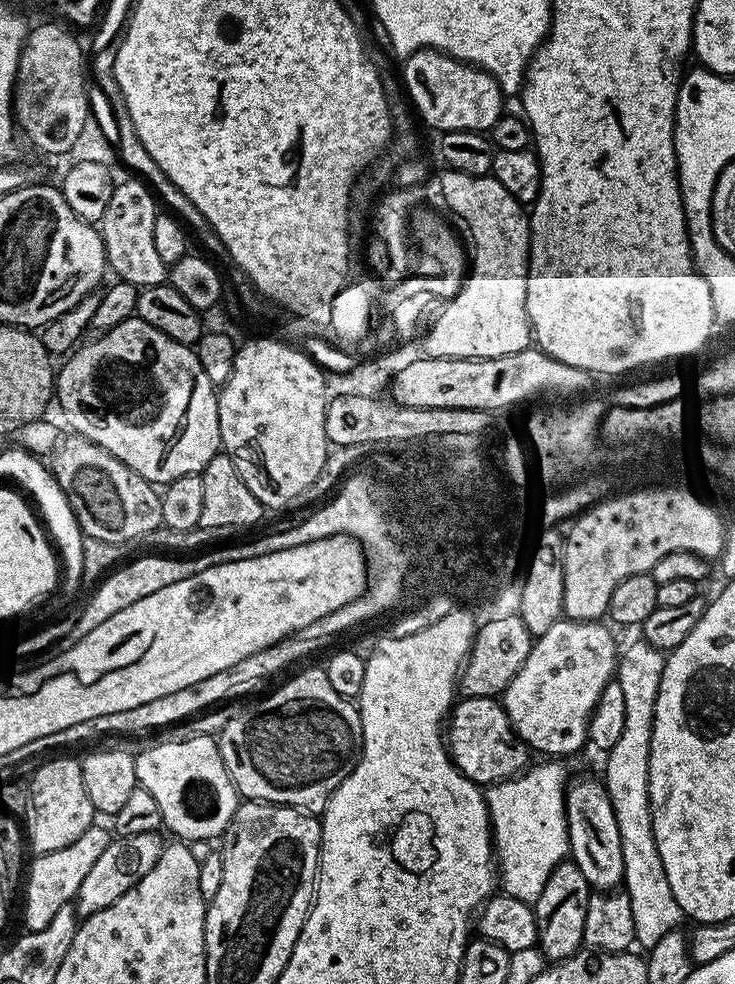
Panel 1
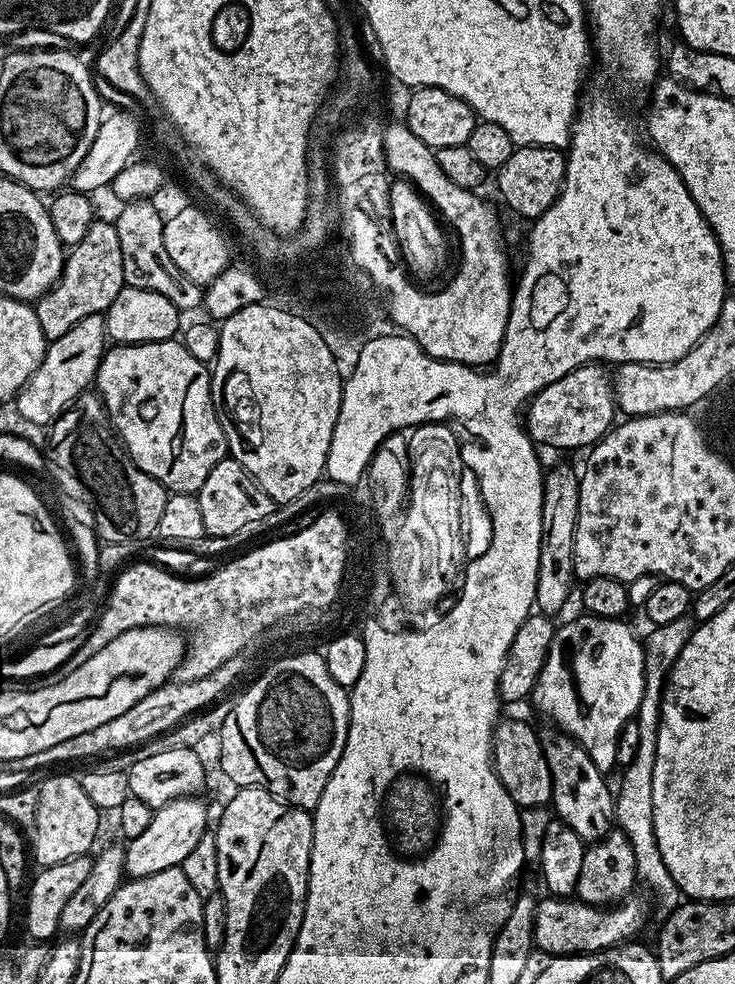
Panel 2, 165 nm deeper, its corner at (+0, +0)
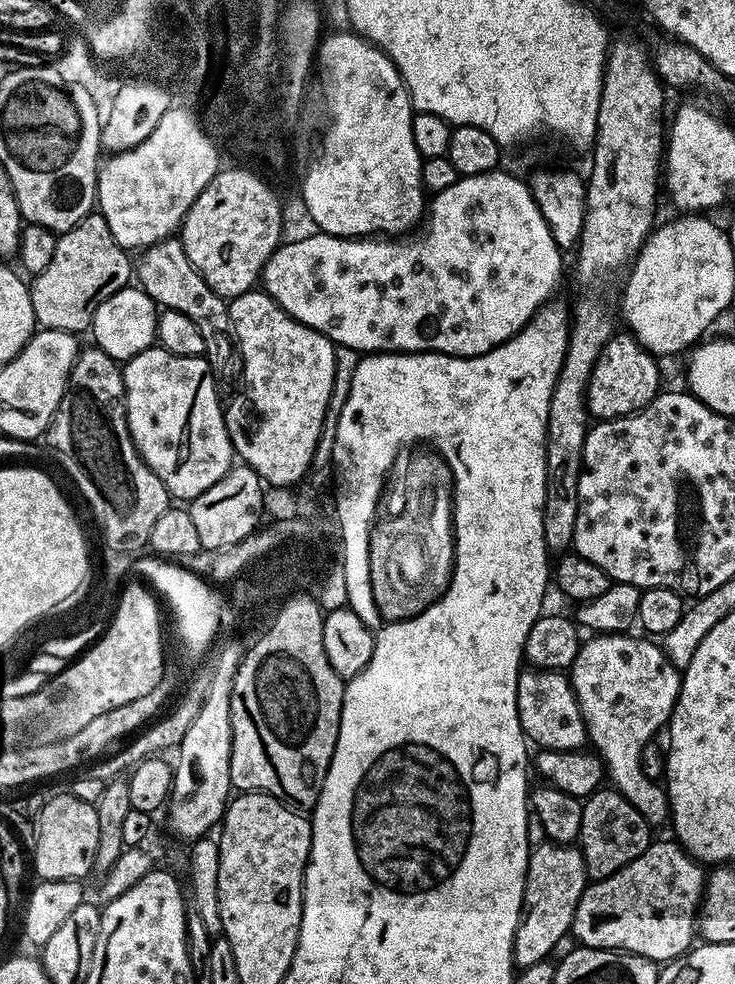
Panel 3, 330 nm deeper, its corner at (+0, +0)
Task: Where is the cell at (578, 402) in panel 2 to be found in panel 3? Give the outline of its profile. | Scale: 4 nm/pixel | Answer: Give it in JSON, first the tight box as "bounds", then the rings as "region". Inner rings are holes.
{"bounds":[588,334,661,421],"region":[[[631,334],[613,335],[608,344],[600,351],[594,370],[588,382],[588,411],[597,421],[617,420],[619,416],[630,416],[634,412],[642,412],[651,405],[652,399],[661,391],[660,368],[657,357],[648,352]]]}

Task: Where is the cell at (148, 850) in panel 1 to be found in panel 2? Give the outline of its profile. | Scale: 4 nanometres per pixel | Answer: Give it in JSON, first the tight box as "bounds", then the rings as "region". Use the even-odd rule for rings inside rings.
{"bounds":[124,798,209,878],"region":[[[200,798],[172,800],[153,811],[150,826],[138,838],[127,841],[124,849],[124,870],[129,877],[146,878],[158,874],[158,870],[179,868],[192,856],[192,851],[200,844],[204,831],[209,831],[208,808]]]}

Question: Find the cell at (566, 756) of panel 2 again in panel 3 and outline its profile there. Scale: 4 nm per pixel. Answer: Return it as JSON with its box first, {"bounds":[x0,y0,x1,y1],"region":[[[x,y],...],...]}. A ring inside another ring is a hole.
{"bounds":[516,667,589,750],"region":[[[525,667],[518,678],[516,701],[525,737],[537,749],[580,750],[589,743],[588,731],[572,689],[572,681],[564,672]]]}

